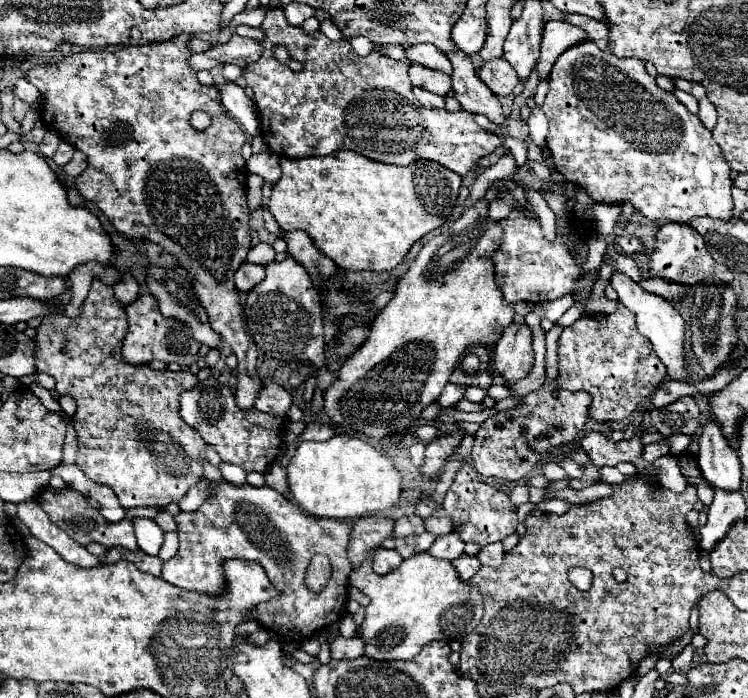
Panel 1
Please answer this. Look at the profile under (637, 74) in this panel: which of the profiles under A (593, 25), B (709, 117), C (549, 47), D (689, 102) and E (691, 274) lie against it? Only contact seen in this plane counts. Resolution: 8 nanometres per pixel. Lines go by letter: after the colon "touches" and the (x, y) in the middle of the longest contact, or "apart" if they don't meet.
A: touches (596, 45)
B: touches (703, 123)
C: touches (563, 53)
D: touches (683, 104)
E: touches (678, 221)

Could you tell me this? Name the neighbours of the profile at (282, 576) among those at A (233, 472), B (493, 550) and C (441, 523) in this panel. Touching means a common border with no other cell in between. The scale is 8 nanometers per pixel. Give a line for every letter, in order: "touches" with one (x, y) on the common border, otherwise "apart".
A: touches (232, 482)
B: apart
C: apart

